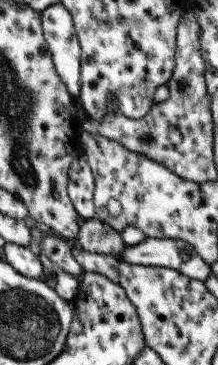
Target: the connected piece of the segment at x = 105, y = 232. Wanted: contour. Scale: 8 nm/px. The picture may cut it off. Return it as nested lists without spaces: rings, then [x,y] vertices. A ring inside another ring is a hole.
[[[89,218],[78,227],[72,244],[89,253],[117,256],[126,246],[120,233],[106,223],[95,218]]]

